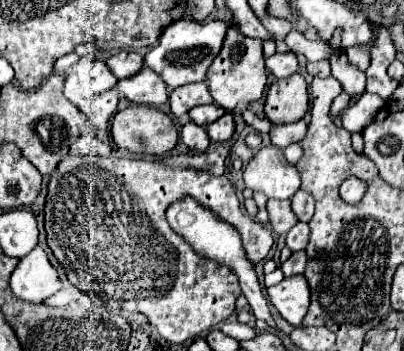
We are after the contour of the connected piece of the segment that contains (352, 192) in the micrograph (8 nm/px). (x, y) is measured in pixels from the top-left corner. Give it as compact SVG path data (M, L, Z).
M348 177L342 185L340 185L340 197L350 203L350 205L356 205L360 203L360 199L364 197L368 185L364 181L360 181L358 177Z

